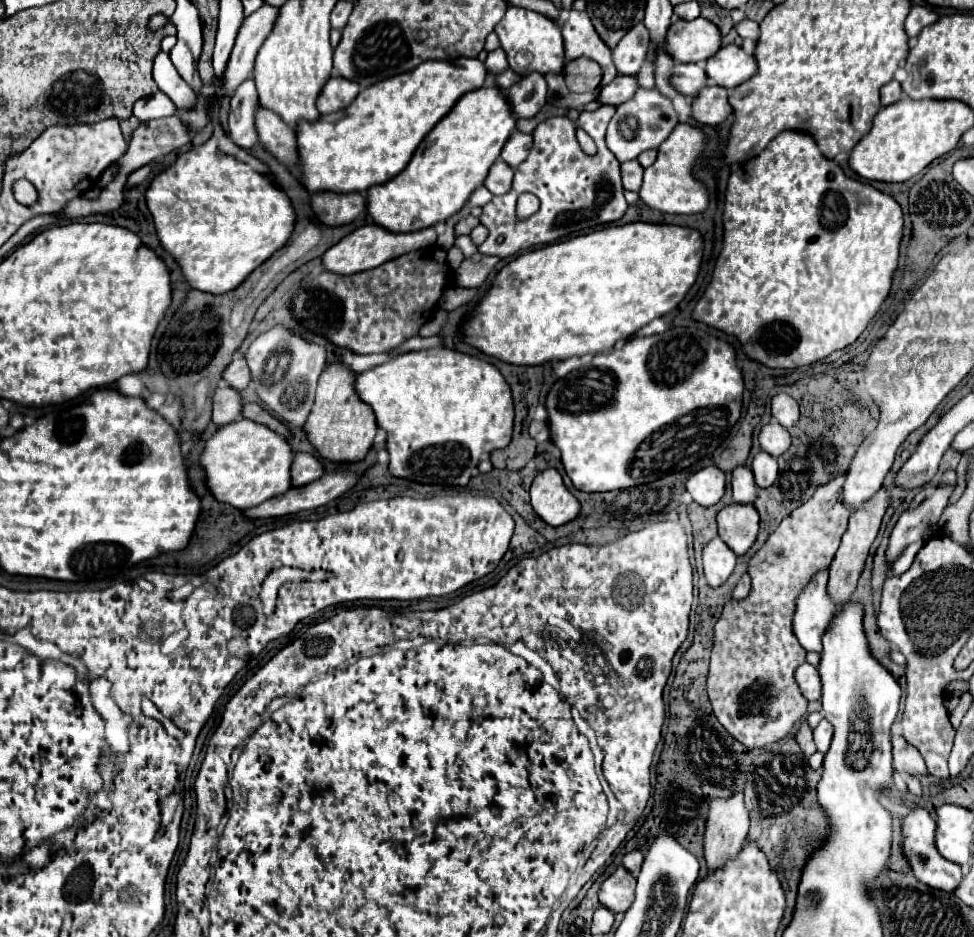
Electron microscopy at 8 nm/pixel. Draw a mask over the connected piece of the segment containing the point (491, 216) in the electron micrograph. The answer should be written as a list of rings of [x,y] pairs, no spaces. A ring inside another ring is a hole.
[[[605,104],[595,112],[583,110],[577,122],[571,122],[567,116],[555,116],[555,118],[547,118],[535,128],[533,148],[527,160],[515,170],[513,188],[503,196],[493,196],[493,200],[483,206],[481,224],[487,226],[489,236],[479,246],[481,254],[507,258],[531,246],[551,244],[555,240],[593,228],[597,224],[615,222],[625,214],[627,202],[621,184],[621,164],[619,160],[615,160],[613,152],[605,144],[605,130],[613,114],[615,114],[615,106]],[[577,126],[581,126],[595,140],[597,146],[595,156],[587,156],[581,150],[575,136]],[[523,192],[535,194],[541,200],[541,208],[533,216],[525,220],[517,220],[515,202],[517,196]],[[497,236],[505,236],[503,244],[497,244]]]

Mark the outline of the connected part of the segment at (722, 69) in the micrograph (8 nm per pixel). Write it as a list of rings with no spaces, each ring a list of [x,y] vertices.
[[[729,44],[705,62],[705,72],[709,82],[731,90],[757,72],[757,60],[753,54],[743,52],[741,46]]]

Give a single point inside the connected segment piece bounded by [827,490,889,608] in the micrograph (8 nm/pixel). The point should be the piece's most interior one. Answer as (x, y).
(846, 567)

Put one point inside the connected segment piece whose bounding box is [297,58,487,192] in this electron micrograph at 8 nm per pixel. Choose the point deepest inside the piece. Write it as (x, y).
(368, 143)

